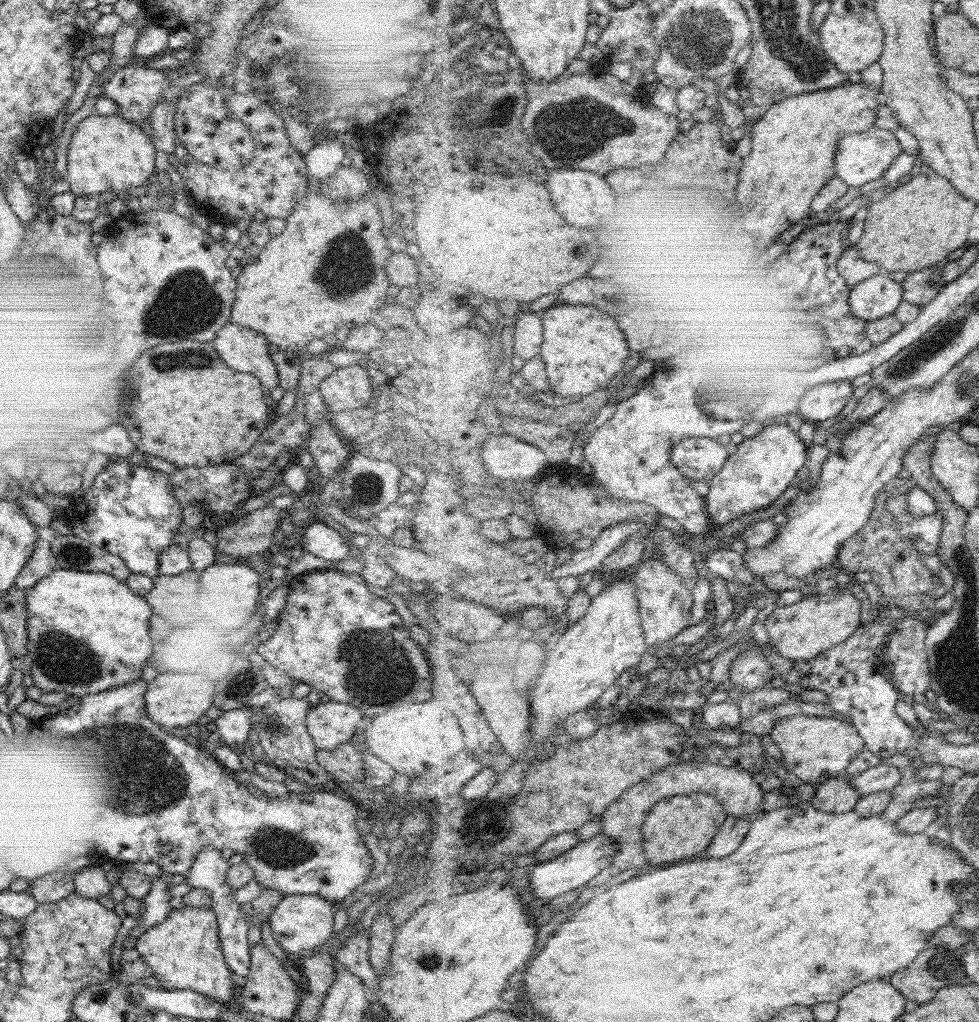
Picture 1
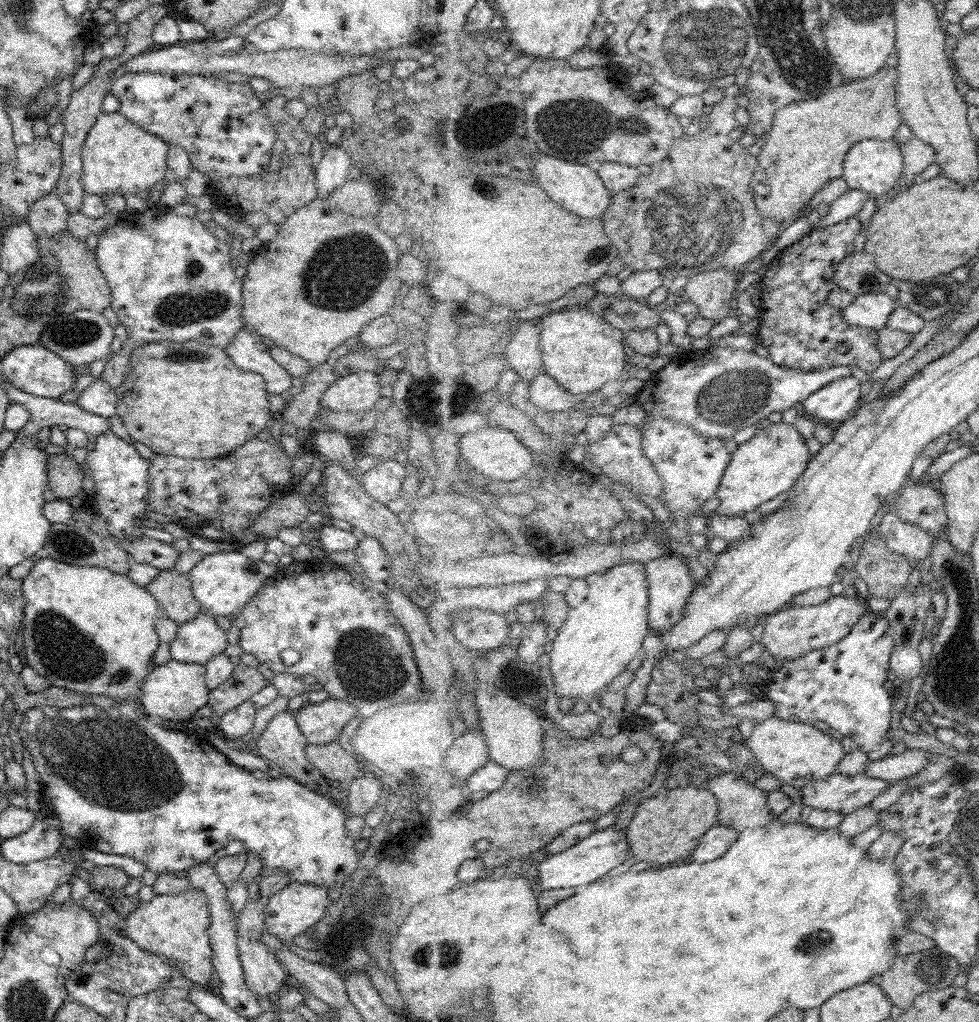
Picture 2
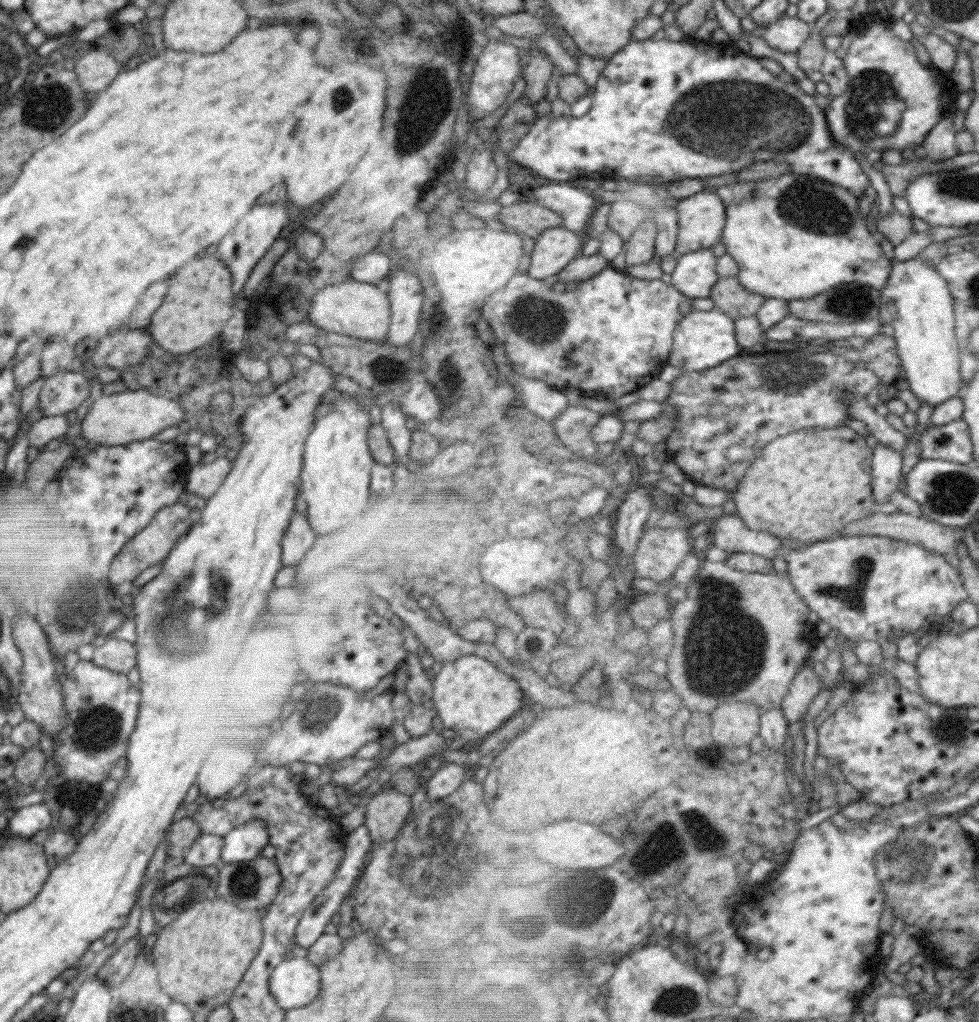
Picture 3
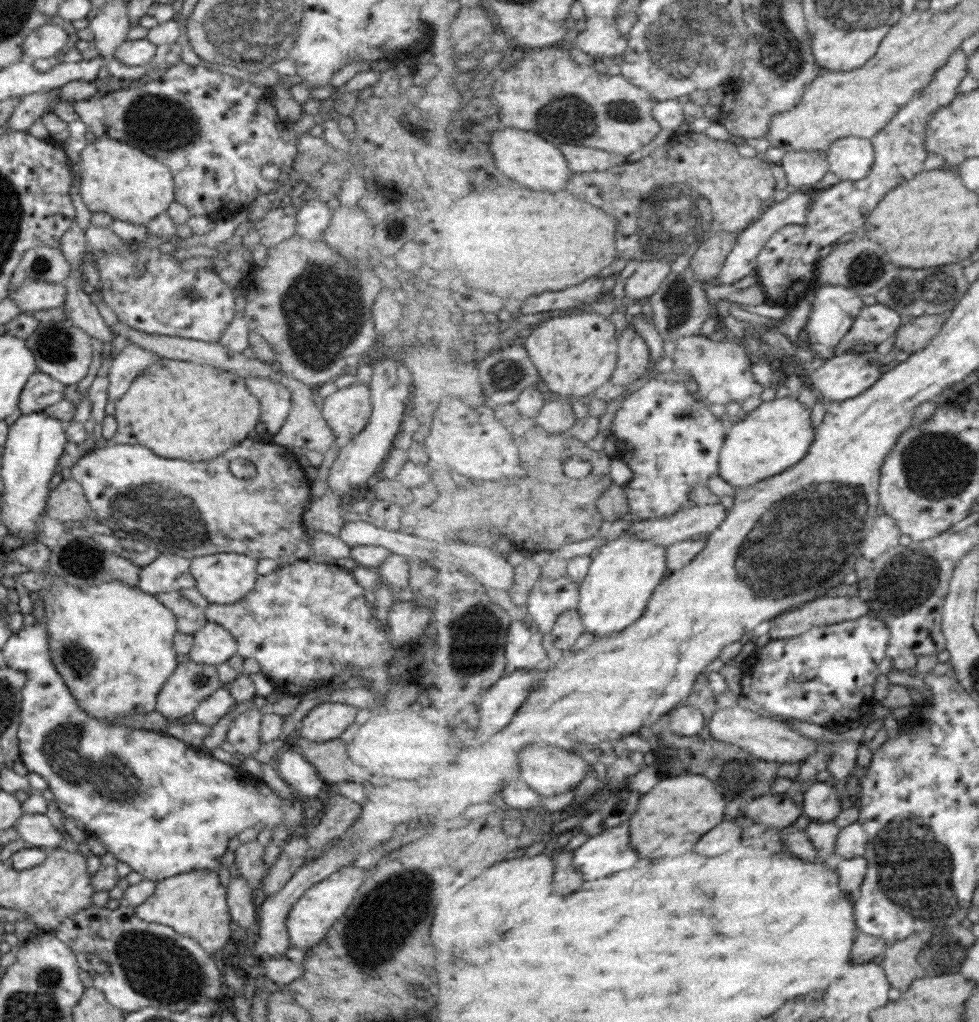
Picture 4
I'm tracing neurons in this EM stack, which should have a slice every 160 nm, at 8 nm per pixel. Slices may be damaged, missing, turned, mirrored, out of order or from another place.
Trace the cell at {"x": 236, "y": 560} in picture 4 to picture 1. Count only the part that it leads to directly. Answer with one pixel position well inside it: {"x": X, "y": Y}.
{"x": 226, "y": 594}

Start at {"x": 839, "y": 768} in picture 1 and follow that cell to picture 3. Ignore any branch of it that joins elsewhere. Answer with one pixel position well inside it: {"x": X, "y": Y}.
{"x": 122, "y": 417}

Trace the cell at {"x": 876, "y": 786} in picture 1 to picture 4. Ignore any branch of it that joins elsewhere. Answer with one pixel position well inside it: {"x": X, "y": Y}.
{"x": 822, "y": 804}

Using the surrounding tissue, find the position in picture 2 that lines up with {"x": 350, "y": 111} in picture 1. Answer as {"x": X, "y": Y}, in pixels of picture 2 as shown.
{"x": 358, "y": 108}

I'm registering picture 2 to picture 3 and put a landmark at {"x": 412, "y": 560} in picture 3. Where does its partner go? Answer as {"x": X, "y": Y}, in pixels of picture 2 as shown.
{"x": 580, "y": 499}

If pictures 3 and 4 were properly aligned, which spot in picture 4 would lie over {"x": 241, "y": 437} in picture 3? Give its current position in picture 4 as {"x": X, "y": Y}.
{"x": 687, "y": 679}

